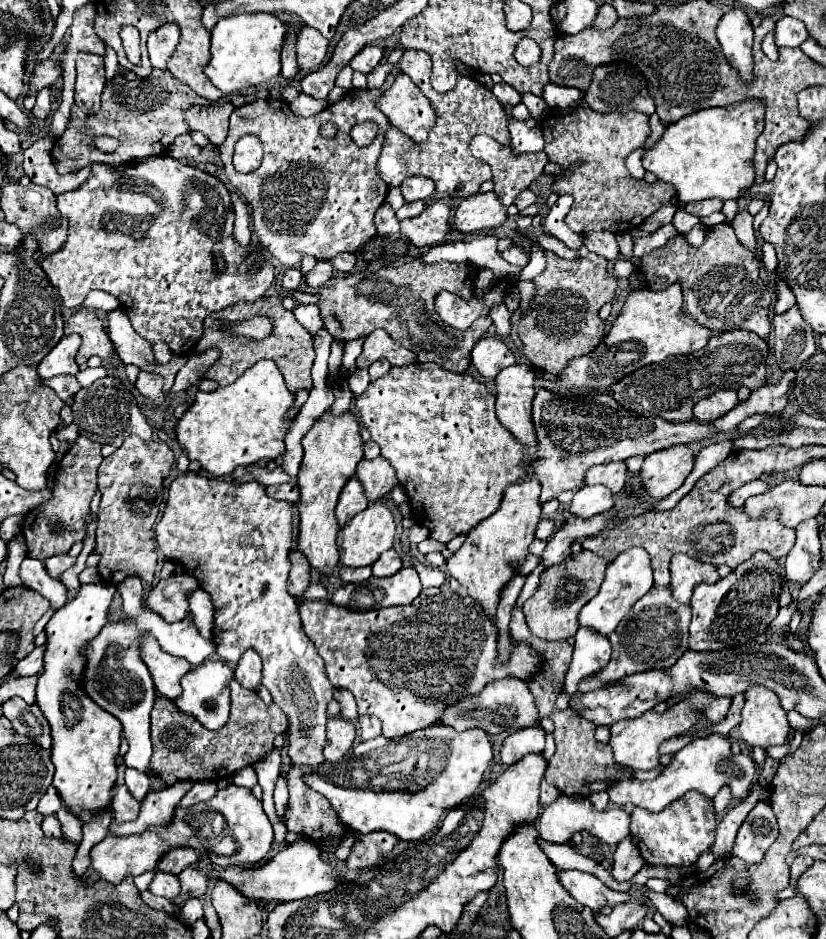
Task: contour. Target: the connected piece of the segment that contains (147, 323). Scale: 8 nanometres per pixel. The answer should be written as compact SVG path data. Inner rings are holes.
M158 157L124 171L94 163L90 179L80 189L58 195L58 211L68 217L68 239L62 251L42 257L40 267L58 289L64 307L76 309L92 289L102 289L122 303L140 337L150 345L164 341L178 355L194 351L208 313L240 301L256 301L274 281L274 265L256 243L240 247L234 241L234 209L224 183L172 157ZM256 265L260 269L252 273Z

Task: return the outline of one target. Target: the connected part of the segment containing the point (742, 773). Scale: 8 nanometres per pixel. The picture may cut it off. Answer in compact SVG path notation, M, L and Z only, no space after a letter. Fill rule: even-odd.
M708 735L702 739L692 741L678 753L674 753L670 765L652 781L634 781L634 779L620 779L614 782L607 790L610 801L614 805L634 803L636 807L648 809L648 811L662 811L666 805L670 805L674 799L682 797L688 791L704 793L704 797L712 799L722 787L730 787L732 797L736 801L744 801L752 791L752 773L754 773L754 761L750 755L738 753L732 755L730 741L722 735Z

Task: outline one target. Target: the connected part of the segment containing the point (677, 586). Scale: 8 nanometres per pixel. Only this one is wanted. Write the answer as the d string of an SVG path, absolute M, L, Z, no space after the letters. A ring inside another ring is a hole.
M684 553L674 555L674 559L670 561L670 589L672 595L680 601L680 603L690 603L692 597L692 589L698 583L716 583L720 579L718 571L714 565L710 563L700 563Z

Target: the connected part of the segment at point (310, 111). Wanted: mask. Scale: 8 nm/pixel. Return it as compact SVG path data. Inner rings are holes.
M298 95L298 99L294 99L292 103L290 103L290 109L296 113L296 115L300 115L300 117L312 117L312 115L316 115L316 113L320 113L324 107L328 107L328 103L324 101L324 99L312 99L312 97L308 97L308 95Z

